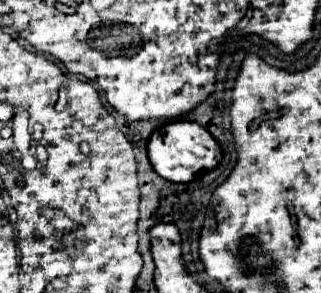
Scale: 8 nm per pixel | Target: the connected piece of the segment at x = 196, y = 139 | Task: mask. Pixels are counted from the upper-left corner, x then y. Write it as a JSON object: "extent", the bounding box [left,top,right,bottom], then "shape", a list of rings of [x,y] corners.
{"extent":[148,121,222,183],"shape":[[[172,121],[156,129],[148,141],[148,157],[156,173],[174,183],[190,183],[202,171],[212,171],[222,161],[222,149],[208,129],[196,121]]]}

